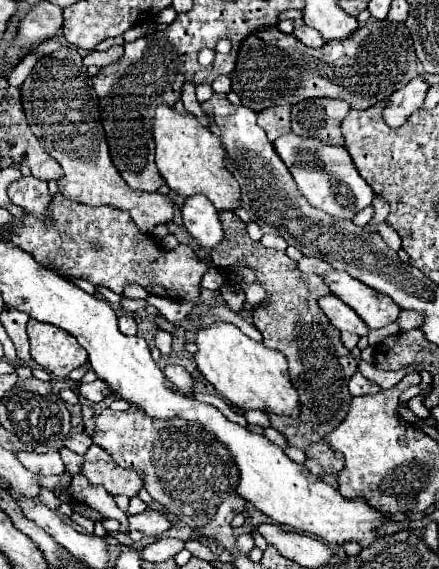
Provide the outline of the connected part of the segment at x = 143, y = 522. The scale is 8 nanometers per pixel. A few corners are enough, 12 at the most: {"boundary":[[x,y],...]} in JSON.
{"boundary":[[159,511],[129,515],[129,533],[157,537],[173,525]]}

